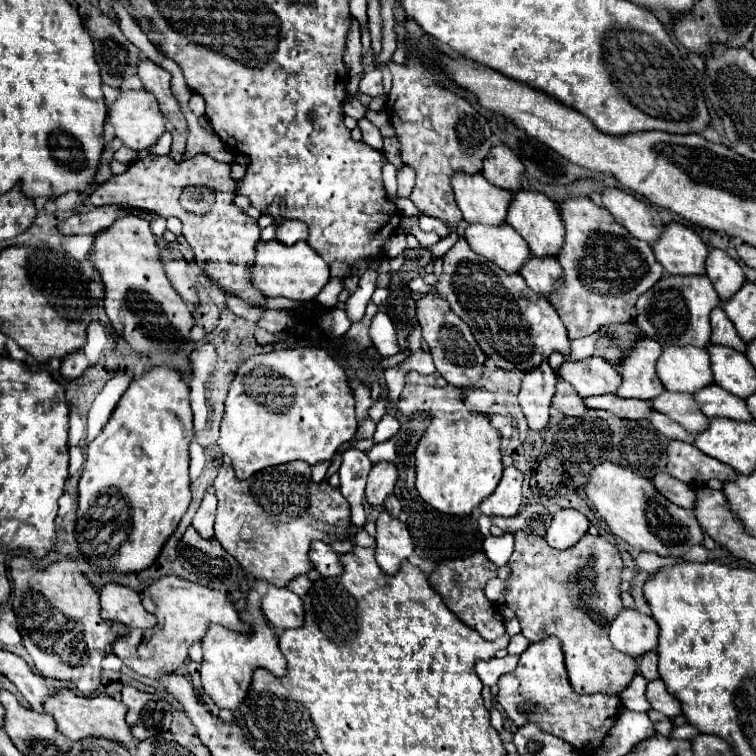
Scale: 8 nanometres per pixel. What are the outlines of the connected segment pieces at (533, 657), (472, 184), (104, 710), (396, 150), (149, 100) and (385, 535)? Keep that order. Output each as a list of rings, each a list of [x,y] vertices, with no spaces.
[[[548,637],[536,643],[530,643],[528,649],[520,655],[518,667],[502,675],[498,681],[498,703],[518,727],[526,723],[536,723],[540,729],[556,735],[582,753],[592,753],[608,735],[608,729],[614,725],[616,715],[620,713],[620,697],[616,695],[576,695],[568,683],[562,647],[556,637]]]
[[[456,171],[456,175],[452,175],[452,189],[456,205],[468,223],[504,223],[506,207],[512,199],[510,191],[492,187],[492,183],[488,183],[482,173],[464,175],[462,171]]]
[[[54,689],[52,695],[48,697],[48,703],[44,703],[44,711],[50,713],[56,721],[56,729],[68,737],[70,741],[80,741],[84,737],[106,737],[124,743],[126,747],[132,745],[134,737],[130,733],[128,723],[124,721],[126,707],[122,701],[110,697],[110,695],[96,695],[96,697],[80,697],[74,689]]]
[[[396,135],[384,139],[384,151],[386,151],[388,161],[390,161],[396,169],[402,169],[402,167],[404,167],[404,161],[400,159],[400,141],[396,139]]]
[[[120,89],[118,99],[112,103],[112,109],[108,111],[108,123],[116,129],[116,137],[130,149],[134,151],[144,151],[150,145],[156,143],[156,139],[166,131],[164,117],[158,109],[158,101],[154,99],[152,93],[146,89],[132,91],[132,89]]]
[[[382,511],[376,521],[376,561],[380,569],[394,575],[412,549],[414,545],[408,527],[400,519]]]

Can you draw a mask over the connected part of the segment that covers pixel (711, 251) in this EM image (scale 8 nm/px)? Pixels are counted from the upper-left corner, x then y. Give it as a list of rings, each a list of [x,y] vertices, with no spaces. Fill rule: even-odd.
[[[708,247],[706,259],[706,275],[714,283],[720,299],[730,299],[746,281],[740,265],[722,249]]]

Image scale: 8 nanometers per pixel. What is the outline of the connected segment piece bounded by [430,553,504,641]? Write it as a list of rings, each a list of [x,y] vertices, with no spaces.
[[[476,553],[464,559],[456,559],[456,561],[446,561],[440,563],[436,567],[436,571],[430,575],[430,583],[432,587],[442,595],[446,607],[468,627],[476,629],[484,639],[492,641],[498,639],[500,635],[504,635],[504,619],[498,611],[498,607],[494,603],[490,603],[484,597],[484,585],[488,579],[496,577],[496,565],[492,565],[484,553]]]

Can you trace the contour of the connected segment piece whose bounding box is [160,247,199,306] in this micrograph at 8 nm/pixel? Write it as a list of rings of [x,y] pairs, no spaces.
[[[160,247],[160,261],[164,263],[166,275],[172,283],[174,289],[179,293],[185,302],[190,302],[195,306],[199,305],[199,298],[195,289],[194,282],[187,276],[184,268],[185,260],[180,258],[170,259],[166,255],[166,247]]]

